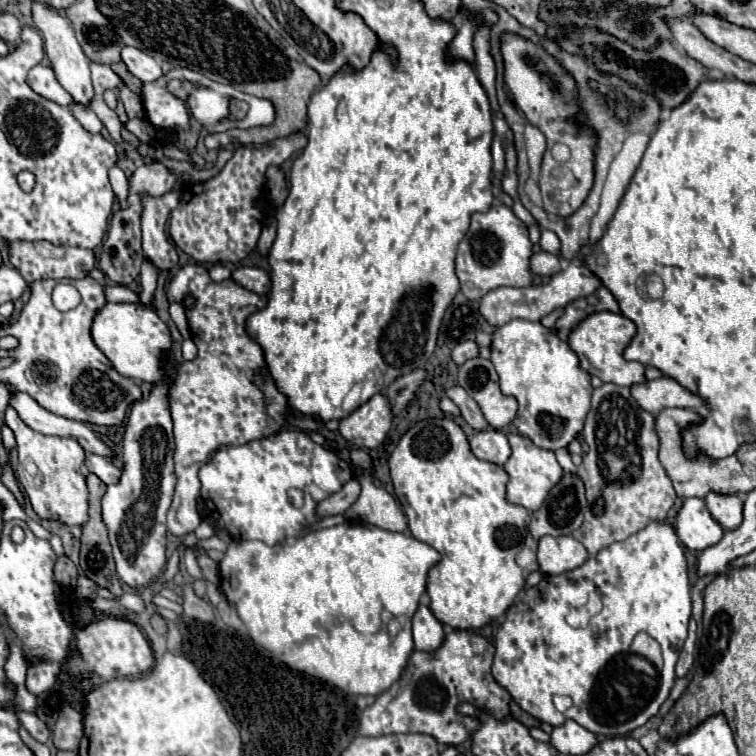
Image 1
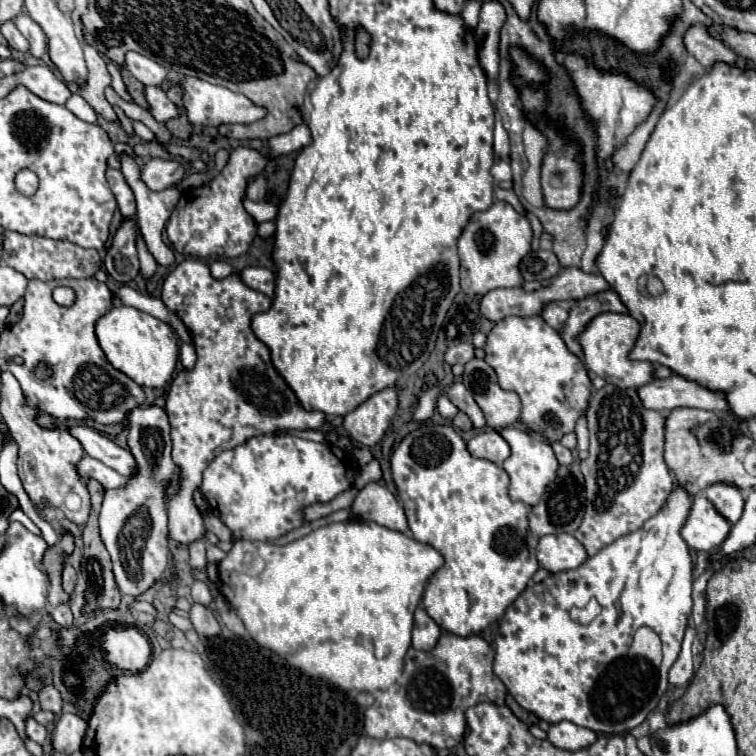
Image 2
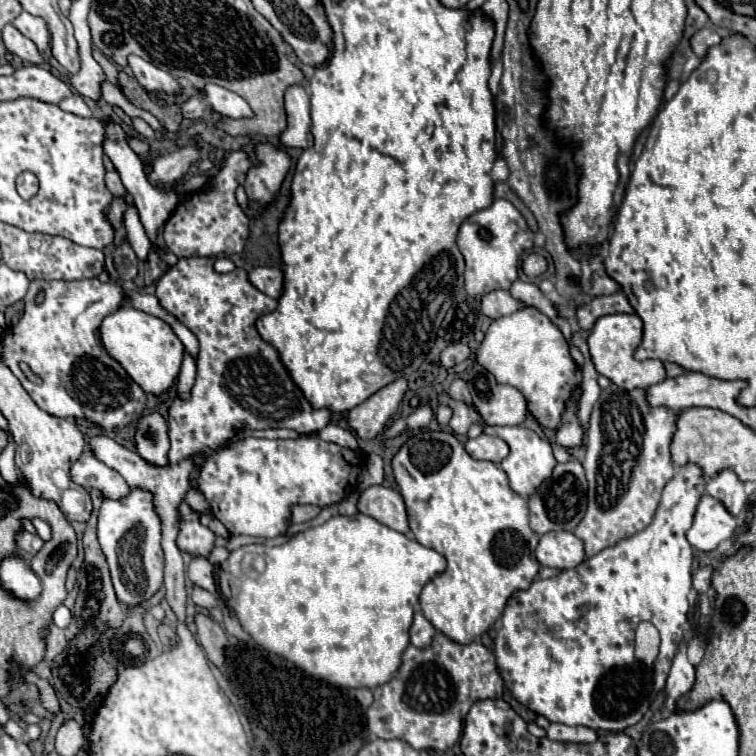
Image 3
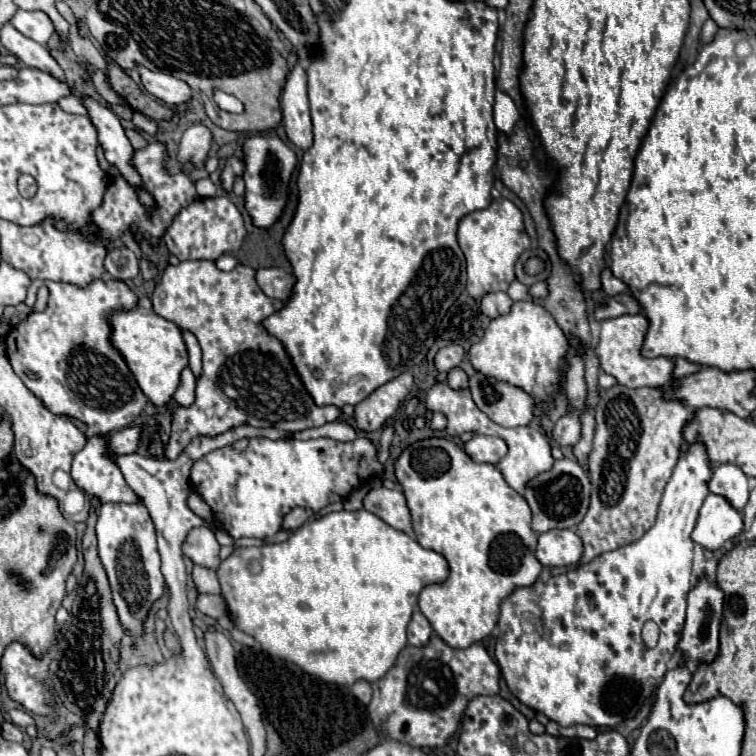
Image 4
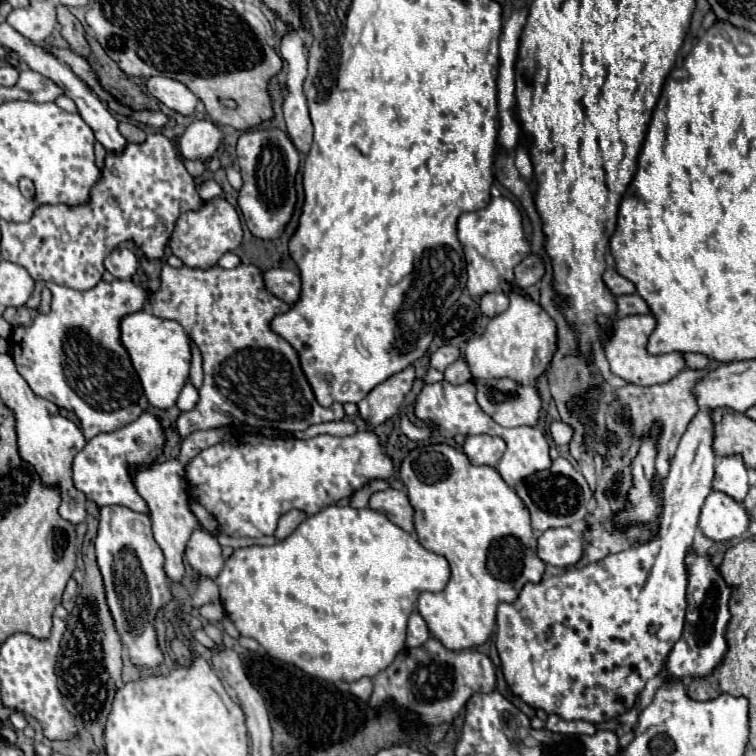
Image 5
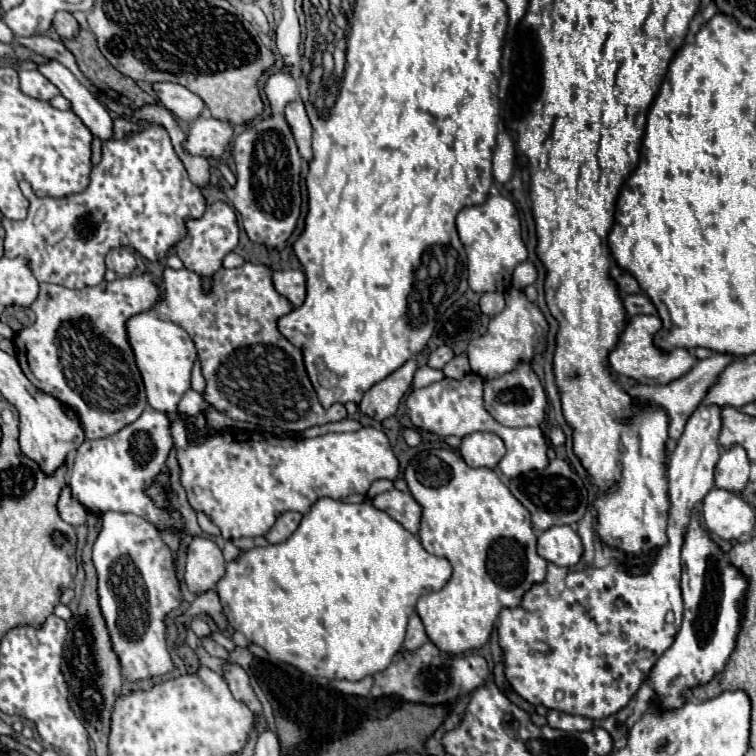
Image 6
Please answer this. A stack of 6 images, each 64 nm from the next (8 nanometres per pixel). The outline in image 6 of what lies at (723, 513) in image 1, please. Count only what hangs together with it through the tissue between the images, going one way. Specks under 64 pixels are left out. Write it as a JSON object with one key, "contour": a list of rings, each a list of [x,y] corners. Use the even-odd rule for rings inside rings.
{"contour":[[[730,446],[722,450],[720,460],[714,470],[714,482],[718,488],[742,492],[748,482],[750,472],[750,460],[742,446]]]}

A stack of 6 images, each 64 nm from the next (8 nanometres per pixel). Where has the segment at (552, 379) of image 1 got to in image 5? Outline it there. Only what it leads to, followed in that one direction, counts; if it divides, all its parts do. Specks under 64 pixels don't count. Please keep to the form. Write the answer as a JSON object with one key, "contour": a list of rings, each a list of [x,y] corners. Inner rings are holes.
{"contour":[[[510,292],[508,298],[508,310],[494,316],[480,338],[468,342],[466,362],[474,378],[512,378],[516,382],[536,384],[556,350],[556,324],[540,304],[532,302],[524,294]]]}

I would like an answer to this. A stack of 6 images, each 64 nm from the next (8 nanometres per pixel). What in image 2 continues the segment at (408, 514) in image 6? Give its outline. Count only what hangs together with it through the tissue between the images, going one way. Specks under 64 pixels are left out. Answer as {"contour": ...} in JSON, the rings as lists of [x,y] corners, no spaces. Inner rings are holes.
{"contour":[[[372,482],[364,486],[352,504],[352,516],[360,520],[372,520],[390,530],[402,534],[408,532],[408,522],[398,498],[384,486]]]}

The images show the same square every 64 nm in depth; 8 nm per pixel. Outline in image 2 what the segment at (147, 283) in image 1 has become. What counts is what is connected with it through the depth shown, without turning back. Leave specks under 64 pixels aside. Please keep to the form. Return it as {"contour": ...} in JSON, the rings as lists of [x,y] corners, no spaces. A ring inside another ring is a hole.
{"contour":[[[136,230],[136,234],[138,234],[138,238],[136,238],[136,248],[138,248],[138,258],[140,258],[140,270],[142,270],[144,278],[150,278],[150,276],[154,274],[154,270],[156,270],[156,260],[154,260],[154,256],[148,252],[140,230]]]}

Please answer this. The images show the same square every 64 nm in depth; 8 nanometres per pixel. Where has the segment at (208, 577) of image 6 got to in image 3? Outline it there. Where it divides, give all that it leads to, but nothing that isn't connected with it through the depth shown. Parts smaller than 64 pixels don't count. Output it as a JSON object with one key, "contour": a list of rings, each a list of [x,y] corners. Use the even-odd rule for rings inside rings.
{"contour":[[[184,502],[184,514],[188,514],[188,522],[180,526],[180,538],[176,540],[182,552],[188,552],[190,556],[202,556],[208,558],[208,554],[214,550],[216,536],[206,526],[196,522],[198,514],[190,510],[190,506]]]}

